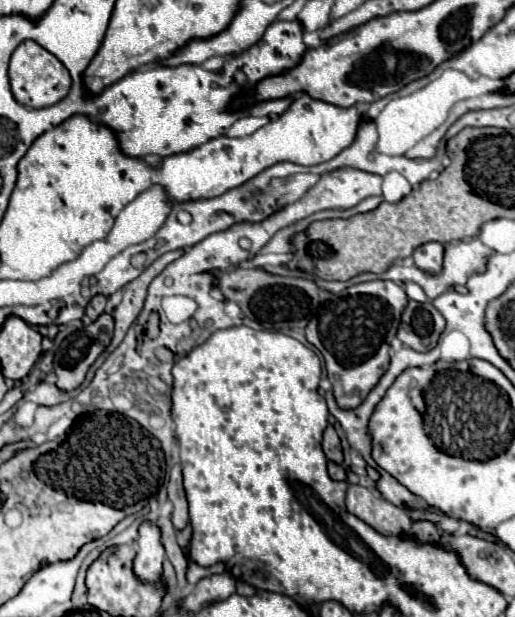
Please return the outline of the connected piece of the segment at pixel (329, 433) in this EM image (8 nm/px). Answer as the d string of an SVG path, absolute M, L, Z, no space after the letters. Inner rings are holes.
M329 425L325 429L325 433L323 433L323 453L325 453L325 457L329 461L339 463L339 465L343 463L344 455L343 451L341 451L341 441L339 441L339 435L335 433L333 425Z

